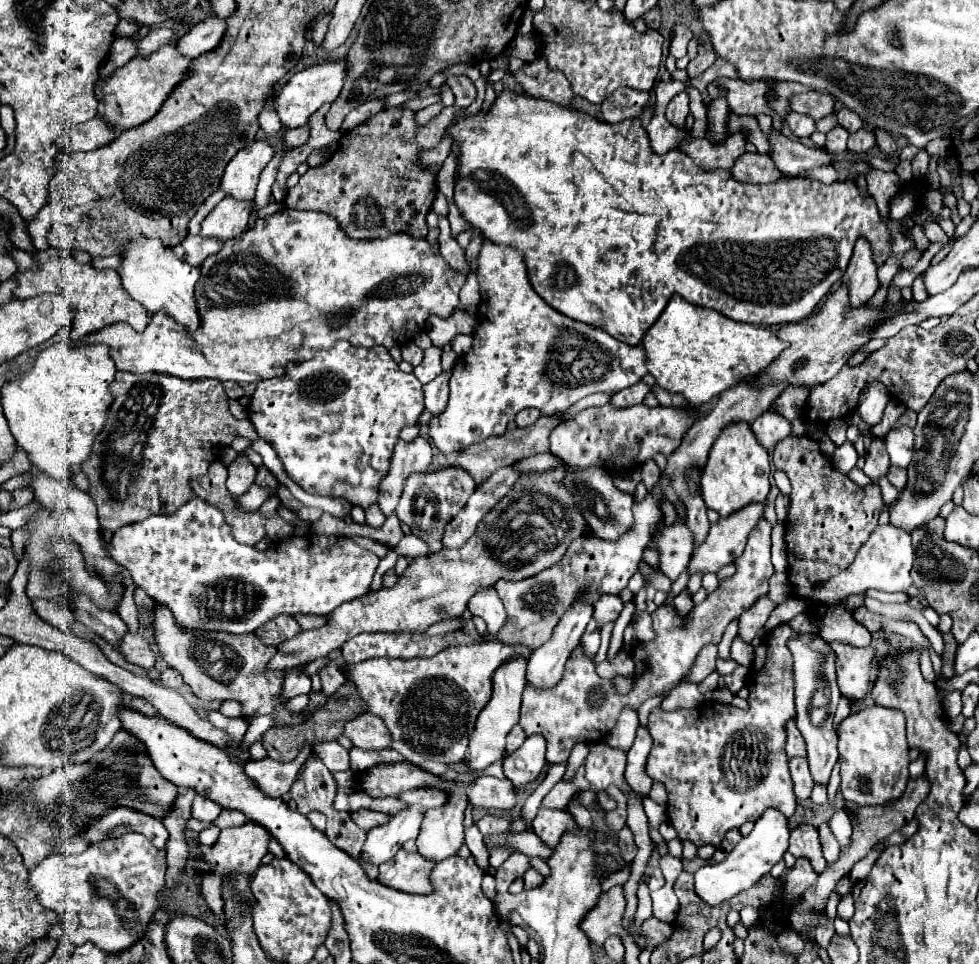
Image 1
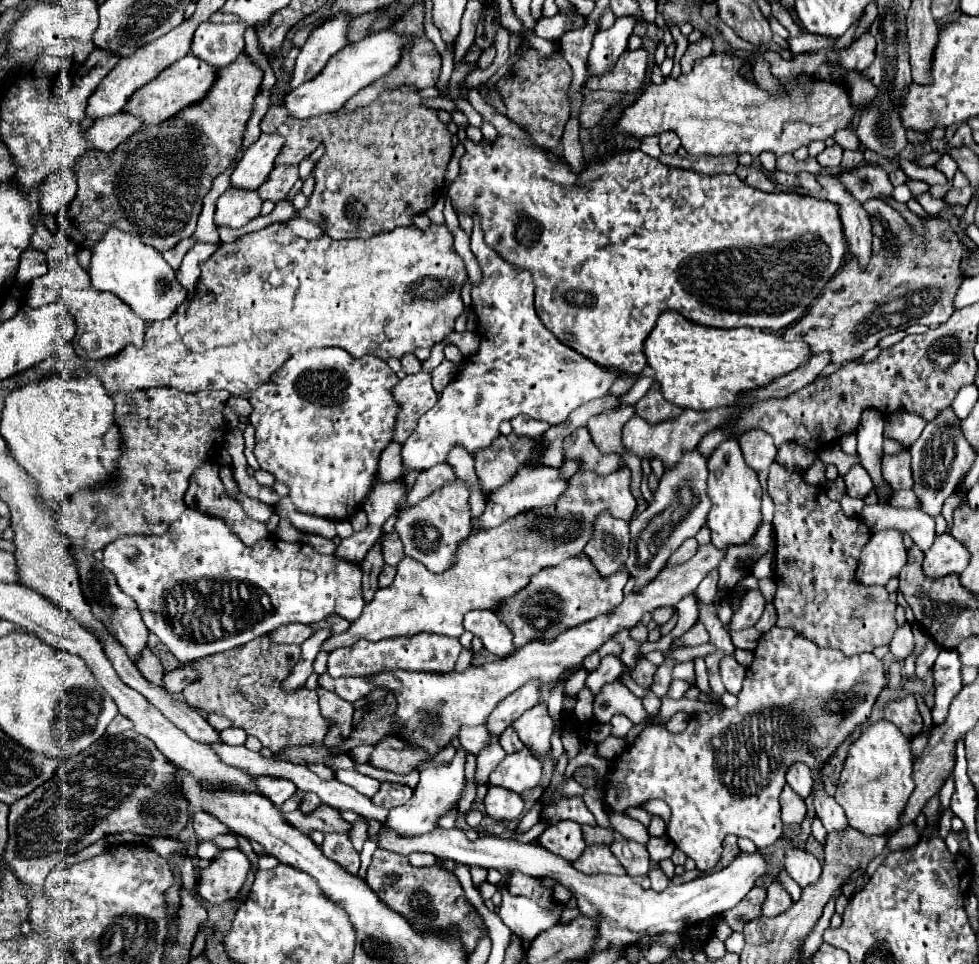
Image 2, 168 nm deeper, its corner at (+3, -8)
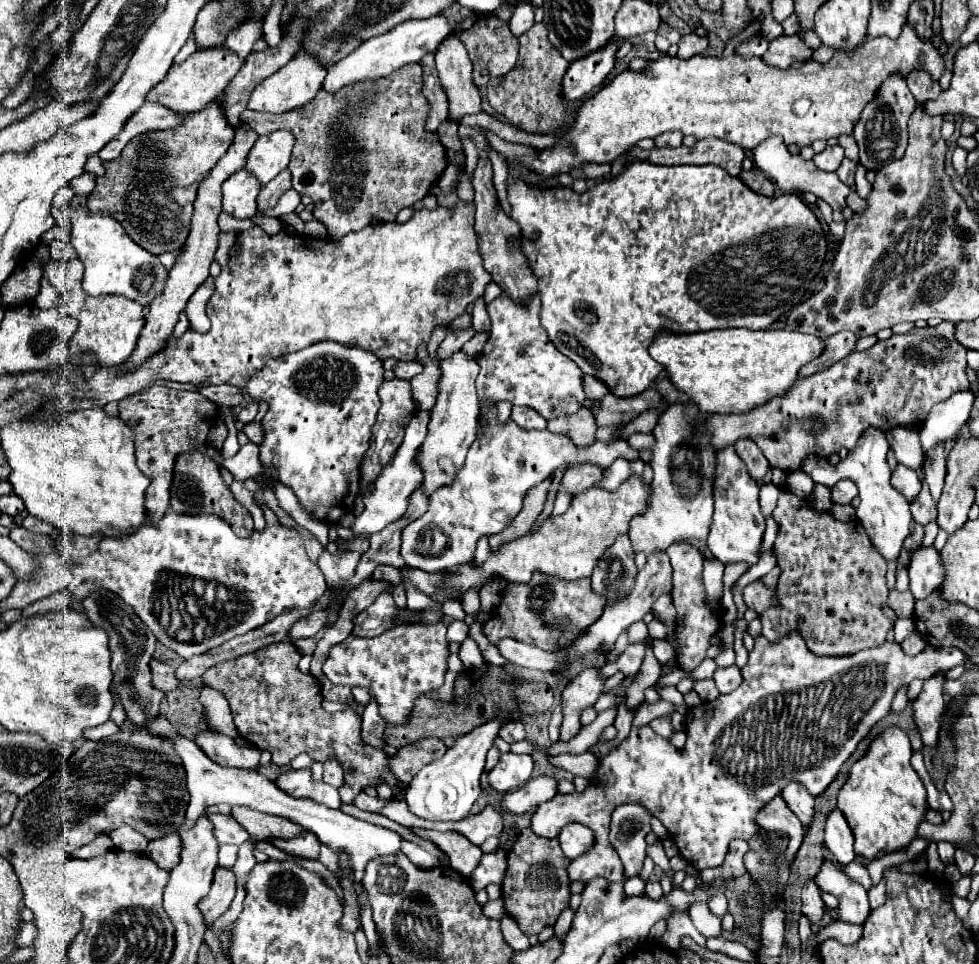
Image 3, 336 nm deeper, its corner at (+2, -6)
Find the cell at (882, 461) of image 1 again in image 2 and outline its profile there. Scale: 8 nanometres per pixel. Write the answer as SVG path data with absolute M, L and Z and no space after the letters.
M856 464L848 474L846 474L846 488L850 496L856 498L864 498L870 490L874 490L874 482L870 478L870 474L866 472L866 468L862 468L860 464Z

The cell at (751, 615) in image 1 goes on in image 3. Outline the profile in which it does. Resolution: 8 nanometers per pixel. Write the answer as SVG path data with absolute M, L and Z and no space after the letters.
M751 582L743 590L743 600L751 610L763 614L767 608L771 608L777 602L777 590L765 586L763 582Z

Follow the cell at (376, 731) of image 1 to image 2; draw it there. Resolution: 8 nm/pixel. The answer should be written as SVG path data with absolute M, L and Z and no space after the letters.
M384 736L378 744L374 744L374 752L368 760L368 764L380 768L380 770L390 770L396 774L408 774L414 770L414 766L430 760L430 756L422 756L422 752L414 752L410 744L402 744L396 736Z

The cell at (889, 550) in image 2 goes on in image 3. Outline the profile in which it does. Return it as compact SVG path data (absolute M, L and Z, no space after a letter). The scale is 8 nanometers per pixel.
M869 430L867 434L863 434L859 438L855 450L849 452L849 456L845 460L841 460L835 468L827 460L811 456L803 464L803 472L809 474L815 480L815 484L823 484L829 488L832 488L840 480L853 480L857 484L859 498L861 498L861 504L857 506L855 516L863 524L871 544L879 550L879 554L885 560L897 560L899 552L903 548L903 540L909 536L909 524L913 522L913 518L911 518L909 502L903 498L903 494L899 494L889 484L891 468L885 460L887 450L889 450L889 444L885 440L885 434L881 430Z

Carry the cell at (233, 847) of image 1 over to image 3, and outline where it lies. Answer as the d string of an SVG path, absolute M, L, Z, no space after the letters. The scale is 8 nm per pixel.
M217 868L209 894L199 900L199 910L201 910L203 922L207 926L211 926L221 914L225 914L229 910L231 900L235 898L235 890L237 890L235 874L229 870Z

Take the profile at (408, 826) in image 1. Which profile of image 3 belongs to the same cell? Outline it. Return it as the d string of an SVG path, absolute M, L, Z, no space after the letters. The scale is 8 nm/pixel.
M493 718L493 722L477 726L471 734L459 738L441 760L427 764L411 780L411 788L407 786L405 790L405 802L409 810L425 820L463 820L481 794L479 778L485 768L485 754L493 746L493 740L499 734L503 722L503 718Z

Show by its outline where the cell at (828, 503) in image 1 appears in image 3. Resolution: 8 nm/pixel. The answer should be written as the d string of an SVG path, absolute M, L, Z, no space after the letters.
M781 490L781 496L779 496L779 502L777 502L777 508L773 510L773 518L775 522L779 524L779 534L777 534L777 540L775 540L775 556L777 556L777 566L781 568L781 576L779 576L779 582L777 582L777 592L779 592L779 606L771 608L771 610L765 610L759 618L761 618L761 624L763 624L763 636L769 640L769 642L779 642L779 638L787 636L789 632L799 632L803 636L803 640L807 642L807 648L815 654L815 656L847 656L847 654L855 654L859 650L865 650L865 648L873 648L873 646L881 646L885 642L885 636L891 628L891 622L883 616L883 610L881 610L881 604L887 602L887 583L886 583L886 571L887 563L885 558L871 546L863 526L859 526L859 520L851 520L851 522L839 522L835 520L829 512L815 512L807 500L803 498L795 498L795 494L787 492L787 490Z

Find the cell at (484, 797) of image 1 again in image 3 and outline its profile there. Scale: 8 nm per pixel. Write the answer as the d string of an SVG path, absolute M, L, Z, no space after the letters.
M535 776L523 788L509 792L503 798L503 810L511 814L525 814L557 794L557 780L549 776Z

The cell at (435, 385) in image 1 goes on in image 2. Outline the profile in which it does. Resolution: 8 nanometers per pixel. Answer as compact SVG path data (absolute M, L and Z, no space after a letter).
M442 360L442 364L432 372L432 386L434 386L434 390L440 394L446 388L446 384L456 376L456 372L458 372L456 364L452 364L450 360Z

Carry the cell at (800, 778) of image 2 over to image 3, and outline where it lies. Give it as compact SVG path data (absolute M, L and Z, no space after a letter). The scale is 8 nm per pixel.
M791 782L781 790L781 798L787 802L789 810L801 820L803 828L807 830L811 826L813 812L815 812L811 794L807 794L807 790L803 790L803 786L799 786L797 782Z

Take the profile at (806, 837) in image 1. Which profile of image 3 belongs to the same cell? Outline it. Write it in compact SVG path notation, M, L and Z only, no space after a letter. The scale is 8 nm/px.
M807 882L807 886L803 888L803 916L807 916L807 920L811 924L819 924L825 916L823 910L823 900L821 900L821 892L815 886L815 882Z

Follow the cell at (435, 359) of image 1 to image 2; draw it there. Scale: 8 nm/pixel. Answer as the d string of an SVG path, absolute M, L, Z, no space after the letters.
M420 370L418 374L410 374L402 378L394 388L394 396L398 396L398 402L402 404L402 412L398 416L398 428L392 440L404 444L410 432L414 432L414 428L418 426L420 416L438 402L438 394L434 392L430 378L432 378L430 372Z

